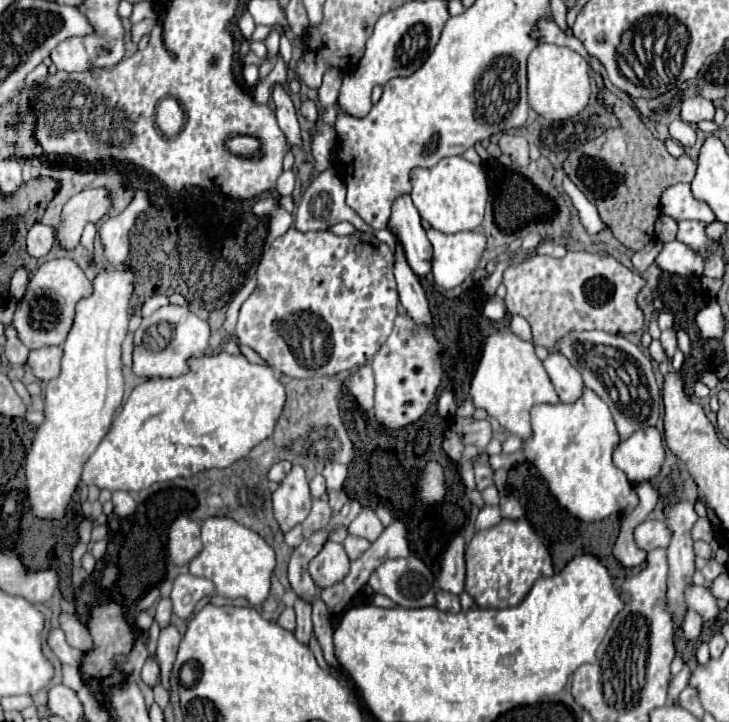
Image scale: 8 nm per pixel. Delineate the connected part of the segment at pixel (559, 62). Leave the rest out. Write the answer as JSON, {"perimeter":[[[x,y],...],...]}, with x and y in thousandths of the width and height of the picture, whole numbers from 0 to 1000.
{"perimeter":[[[741,60],[724,79],[724,140],[752,168],[774,168],[793,159],[809,134],[809,90],[782,65]]]}

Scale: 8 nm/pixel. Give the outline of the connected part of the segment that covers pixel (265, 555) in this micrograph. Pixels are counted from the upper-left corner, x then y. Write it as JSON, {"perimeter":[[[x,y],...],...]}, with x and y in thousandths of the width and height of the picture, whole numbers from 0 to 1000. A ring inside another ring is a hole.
{"perimeter":[[[294,716],[277,724],[277,766],[261,780],[261,794],[283,799],[296,810],[296,821],[310,830],[337,830],[346,841],[359,838],[370,821],[370,802],[379,785],[376,760],[346,733],[313,716]]]}

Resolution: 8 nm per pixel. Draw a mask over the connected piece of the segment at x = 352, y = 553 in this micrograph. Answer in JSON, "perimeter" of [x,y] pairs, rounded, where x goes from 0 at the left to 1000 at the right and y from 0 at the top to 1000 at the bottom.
{"perimeter":[[[477,741],[469,755],[472,755],[472,760],[475,760],[475,766],[477,766],[480,774],[491,774],[491,771],[508,758],[508,749],[502,749],[502,747],[497,747],[497,744]]]}

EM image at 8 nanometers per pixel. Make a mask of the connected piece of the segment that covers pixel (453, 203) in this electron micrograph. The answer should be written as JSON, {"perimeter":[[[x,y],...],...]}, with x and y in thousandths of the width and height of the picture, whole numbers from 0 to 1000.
{"perimeter":[[[612,217],[593,234],[571,231],[562,240],[562,251],[568,284],[576,301],[595,317],[612,317],[612,323],[623,323],[623,317],[650,320],[661,309],[669,278],[669,251],[658,229],[650,229],[636,217]]]}

